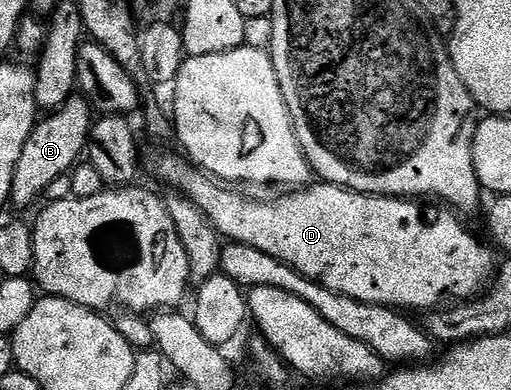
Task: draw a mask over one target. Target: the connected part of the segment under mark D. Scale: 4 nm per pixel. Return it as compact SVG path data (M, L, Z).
M167 155L162 159L162 177L209 218L218 236L234 243L251 245L335 293L343 293L347 297L377 303L383 307L410 307L413 311L429 313L454 301L472 301L478 298L494 278L494 248L488 242L480 243L469 232L468 225L461 220L464 218L456 210L424 211L417 204L420 202L409 197L364 195L324 181L290 190L286 194L289 196L278 203L256 203L255 200L240 195L237 192L240 190L222 185L194 166L188 158L177 155Z

